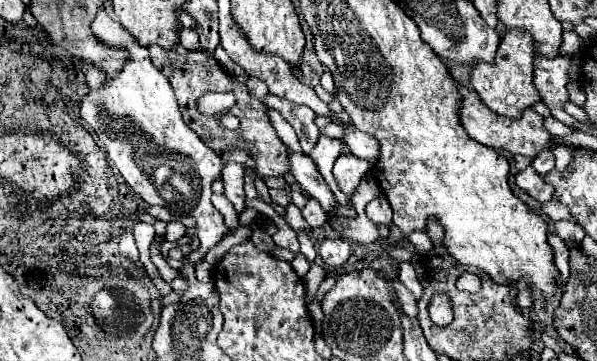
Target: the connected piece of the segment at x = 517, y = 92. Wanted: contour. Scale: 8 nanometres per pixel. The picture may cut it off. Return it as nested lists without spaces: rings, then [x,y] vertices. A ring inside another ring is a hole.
[[[509,29],[501,39],[495,63],[493,65],[479,63],[471,69],[473,89],[477,91],[481,101],[497,115],[519,119],[525,109],[531,109],[537,101],[541,101],[541,95],[533,85],[533,59],[535,59],[535,53],[533,53],[531,35],[527,31]]]

